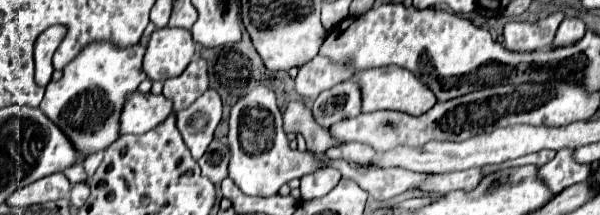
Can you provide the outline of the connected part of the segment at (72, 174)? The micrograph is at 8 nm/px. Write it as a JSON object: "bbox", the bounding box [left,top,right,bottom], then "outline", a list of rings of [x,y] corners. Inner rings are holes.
{"bbox":[65,164,89,186],"outline":[[[79,164],[69,166],[69,168],[65,170],[65,176],[67,176],[67,180],[71,182],[71,186],[75,186],[77,182],[89,182],[89,176],[85,174],[83,166],[79,166]]]}

